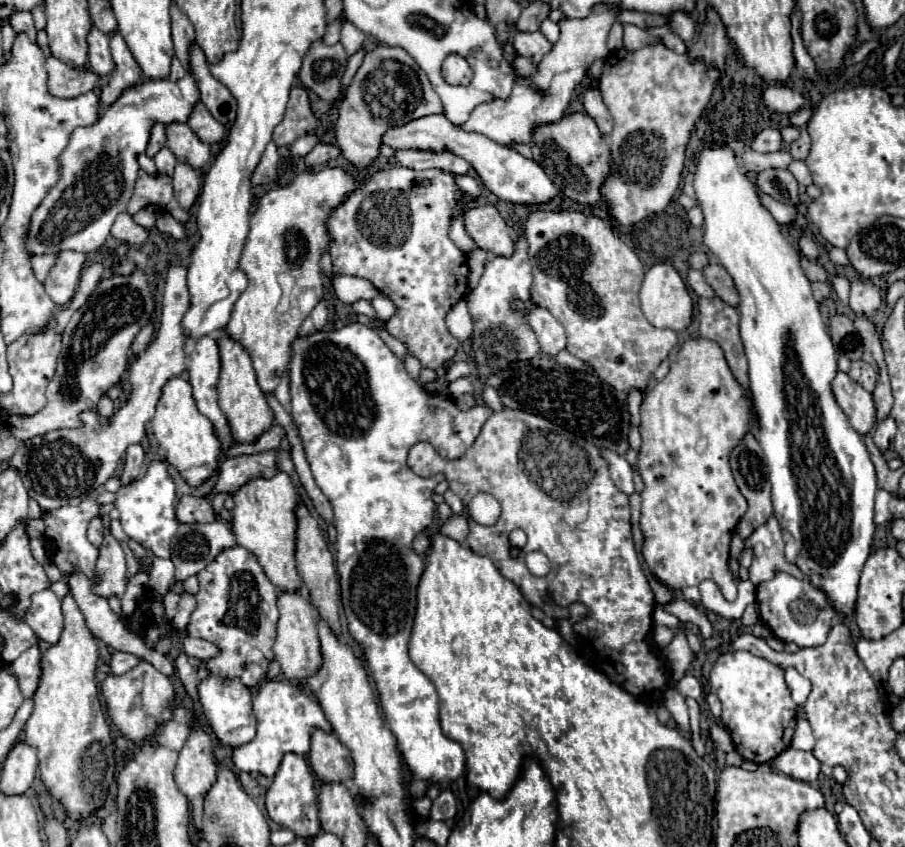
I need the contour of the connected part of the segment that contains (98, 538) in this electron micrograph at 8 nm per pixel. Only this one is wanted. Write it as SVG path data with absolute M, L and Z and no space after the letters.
M95 517L95 519L89 523L87 537L89 537L89 541L91 541L95 547L101 547L101 545L103 545L103 521L101 521L99 517Z

